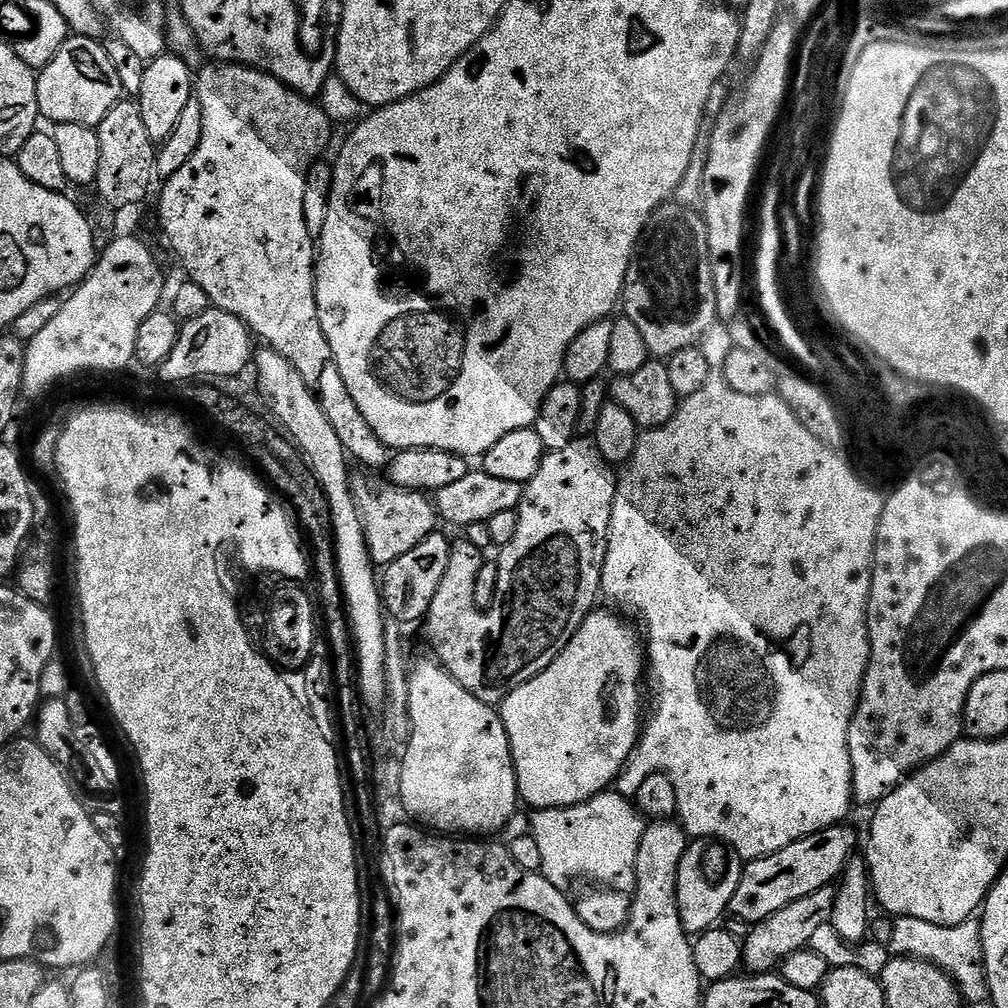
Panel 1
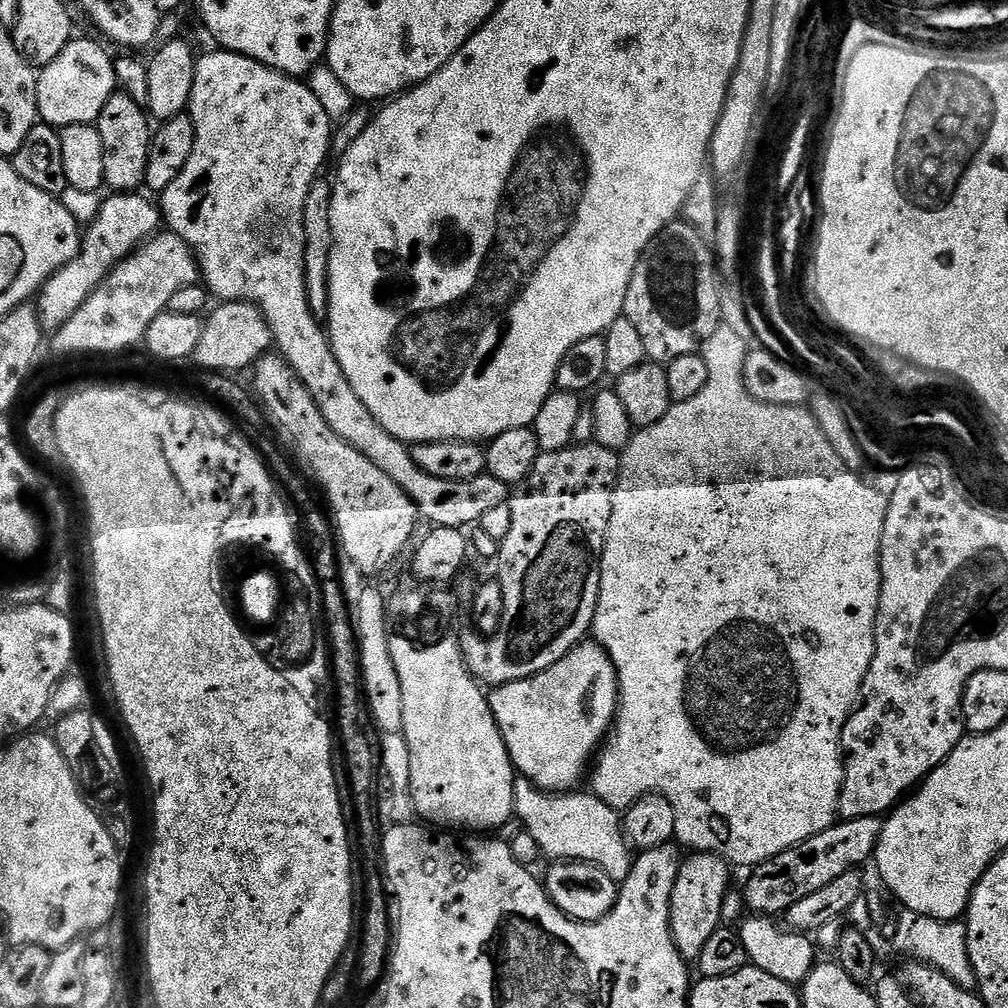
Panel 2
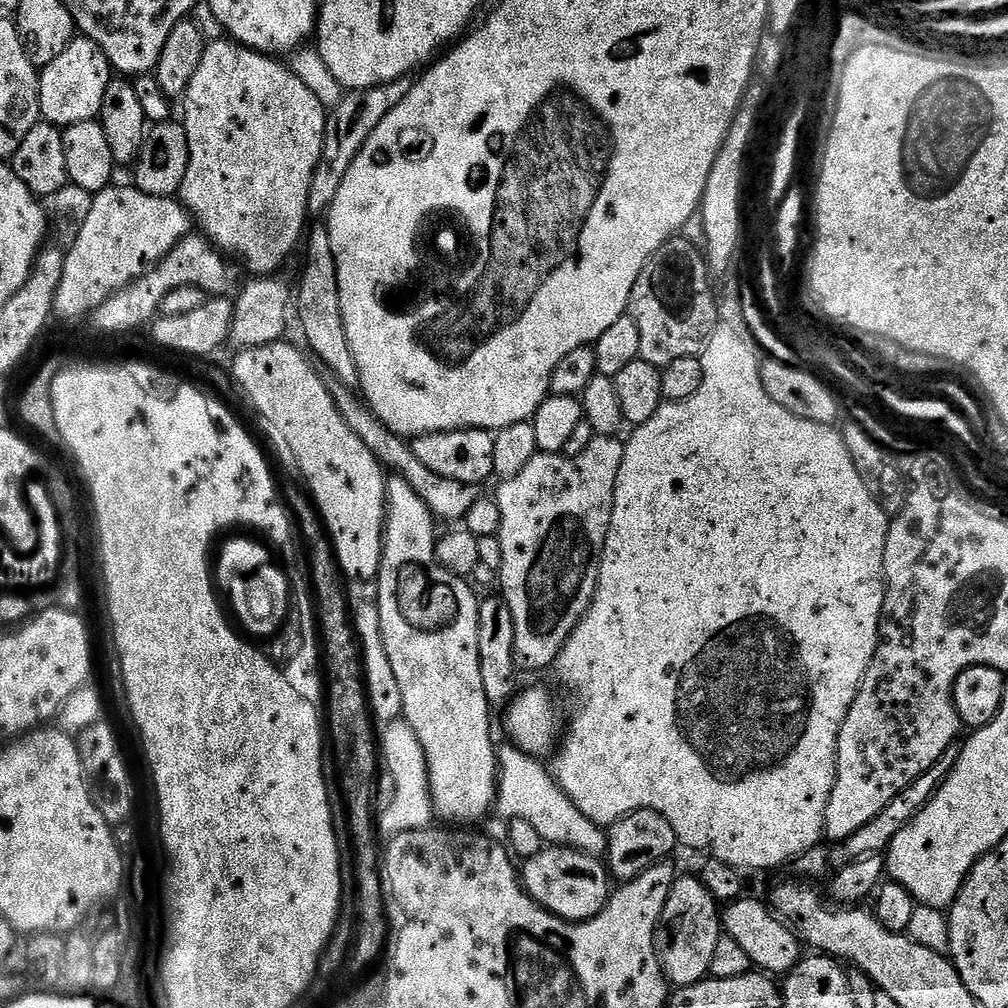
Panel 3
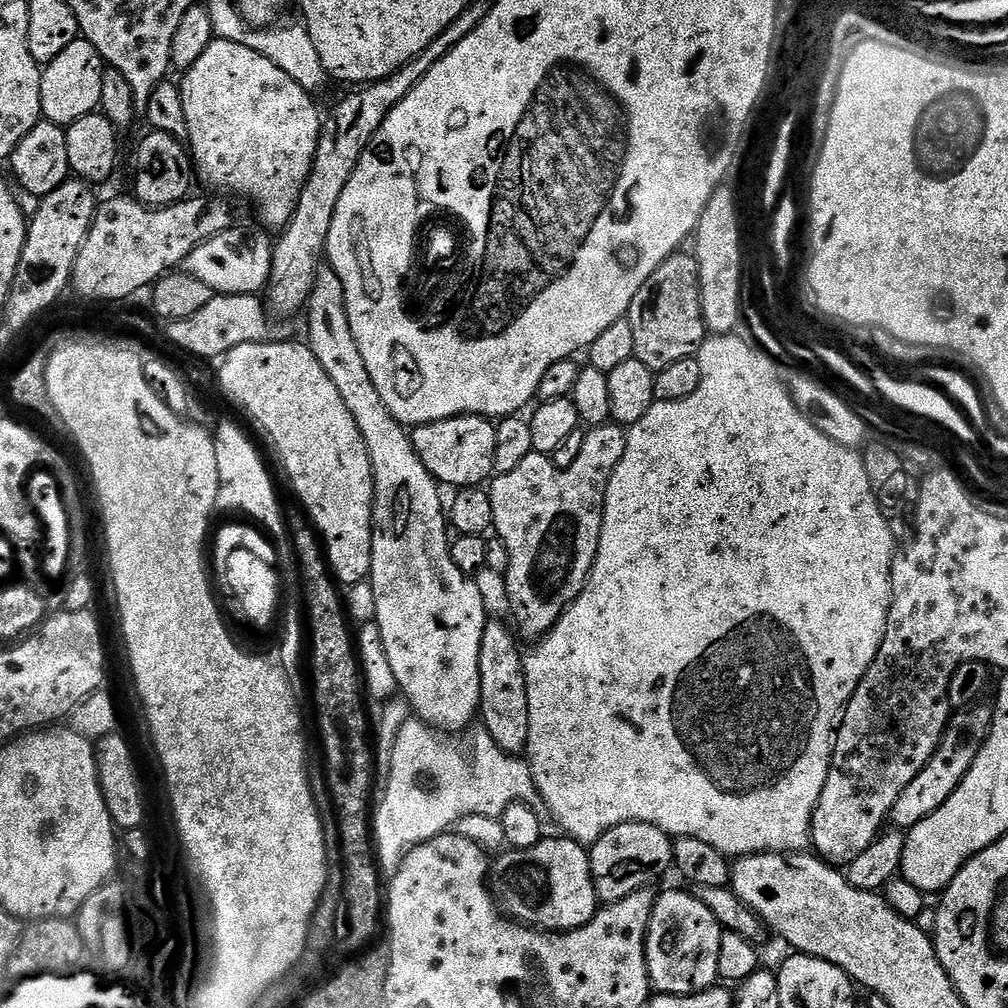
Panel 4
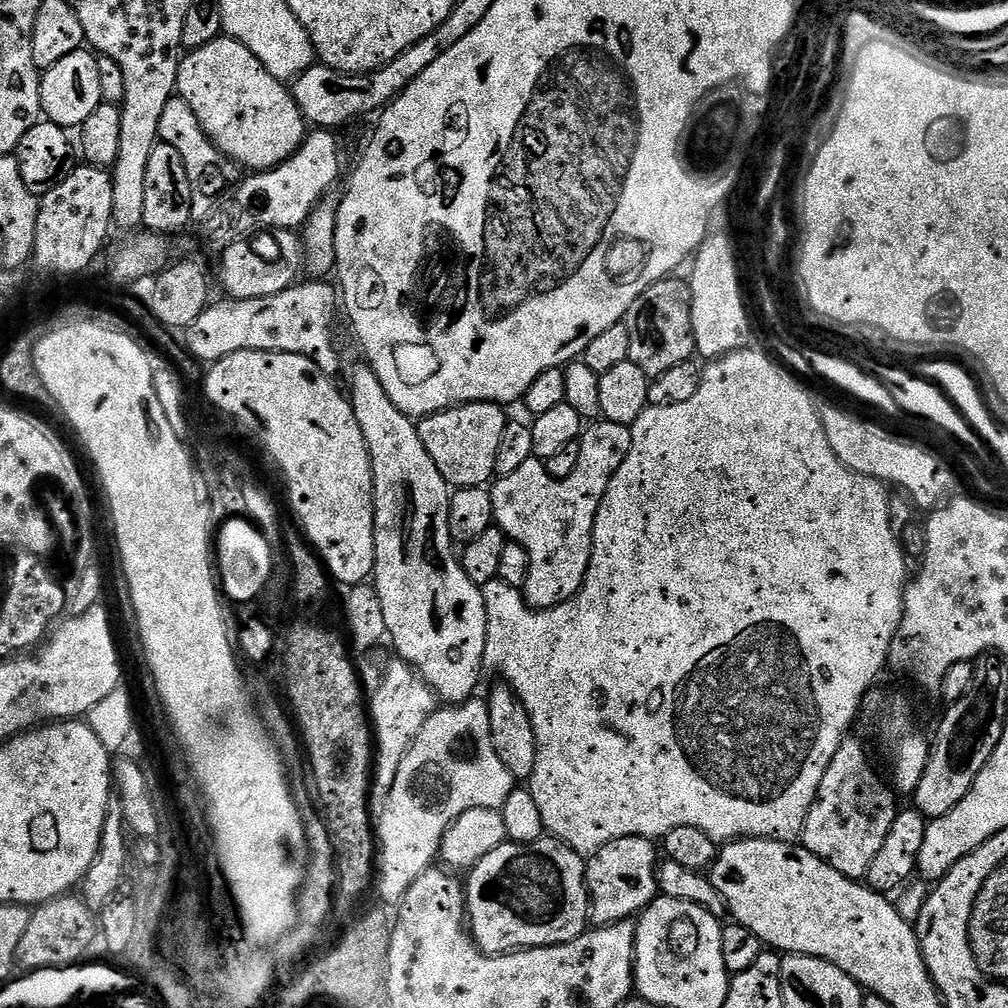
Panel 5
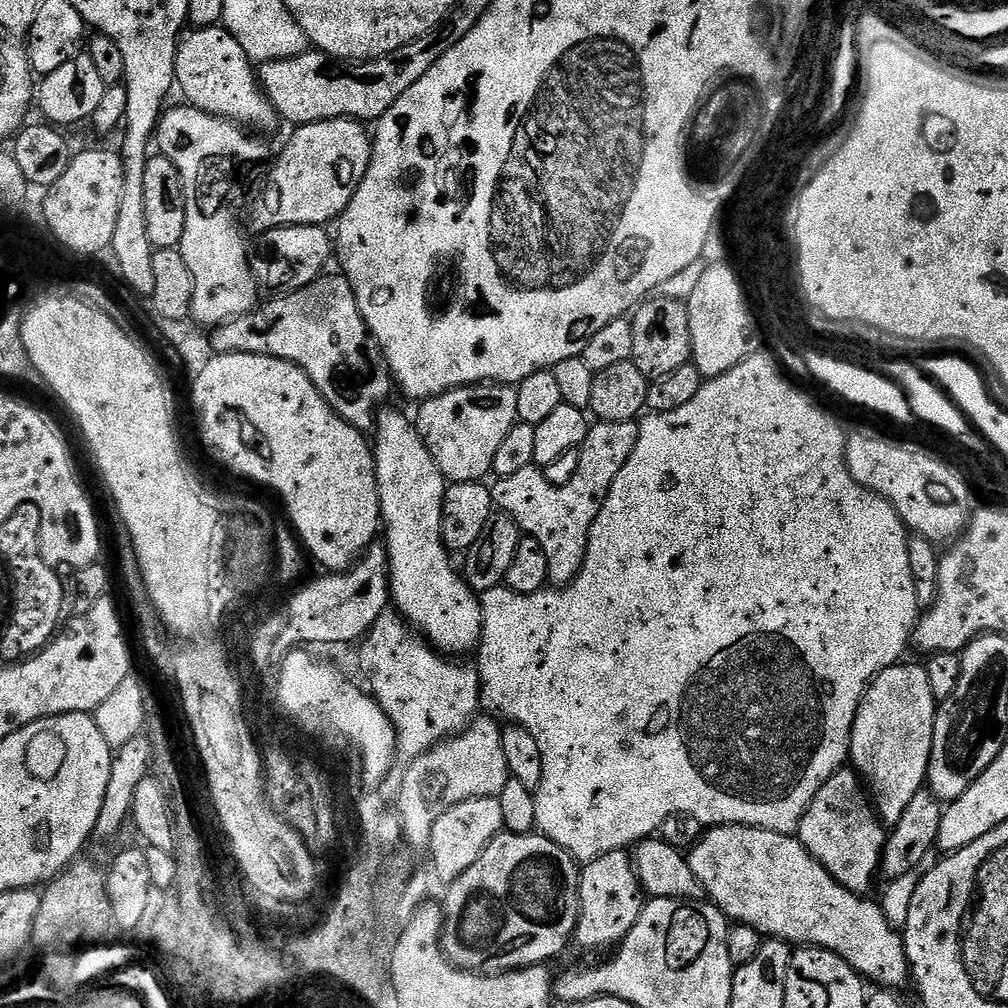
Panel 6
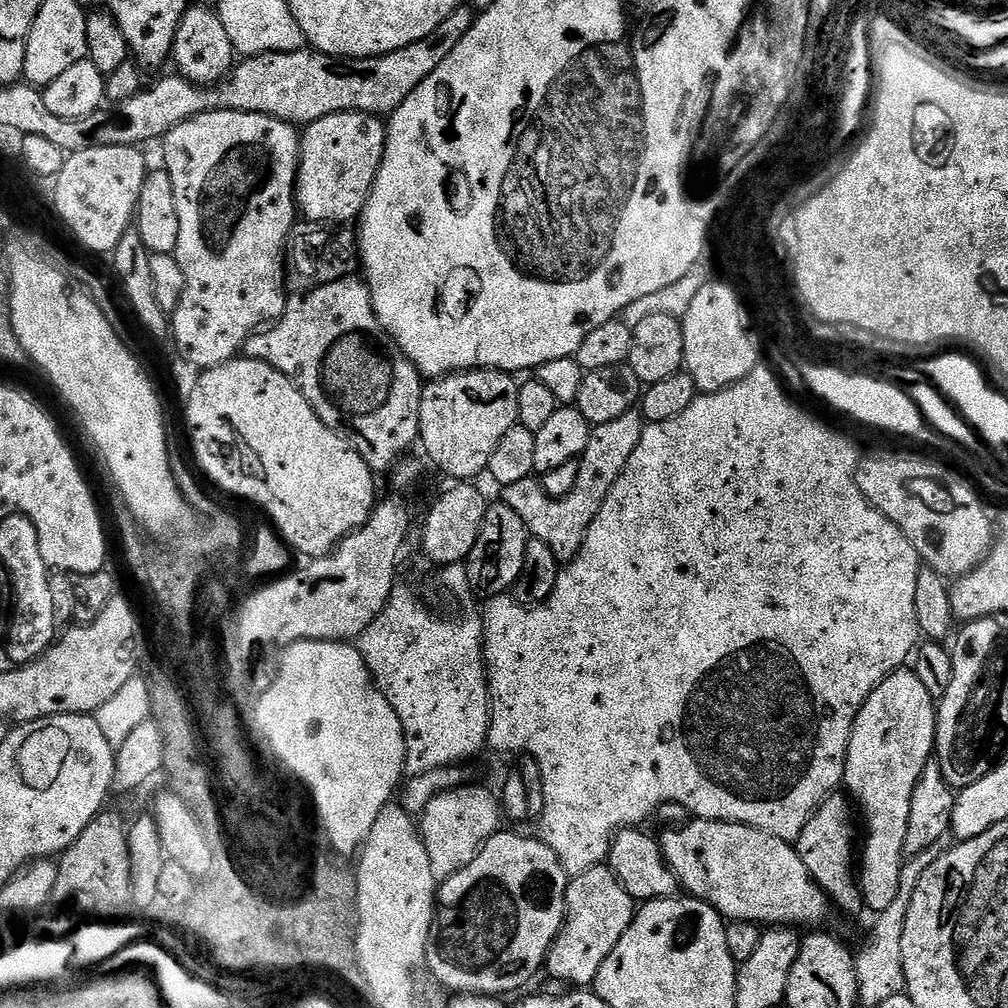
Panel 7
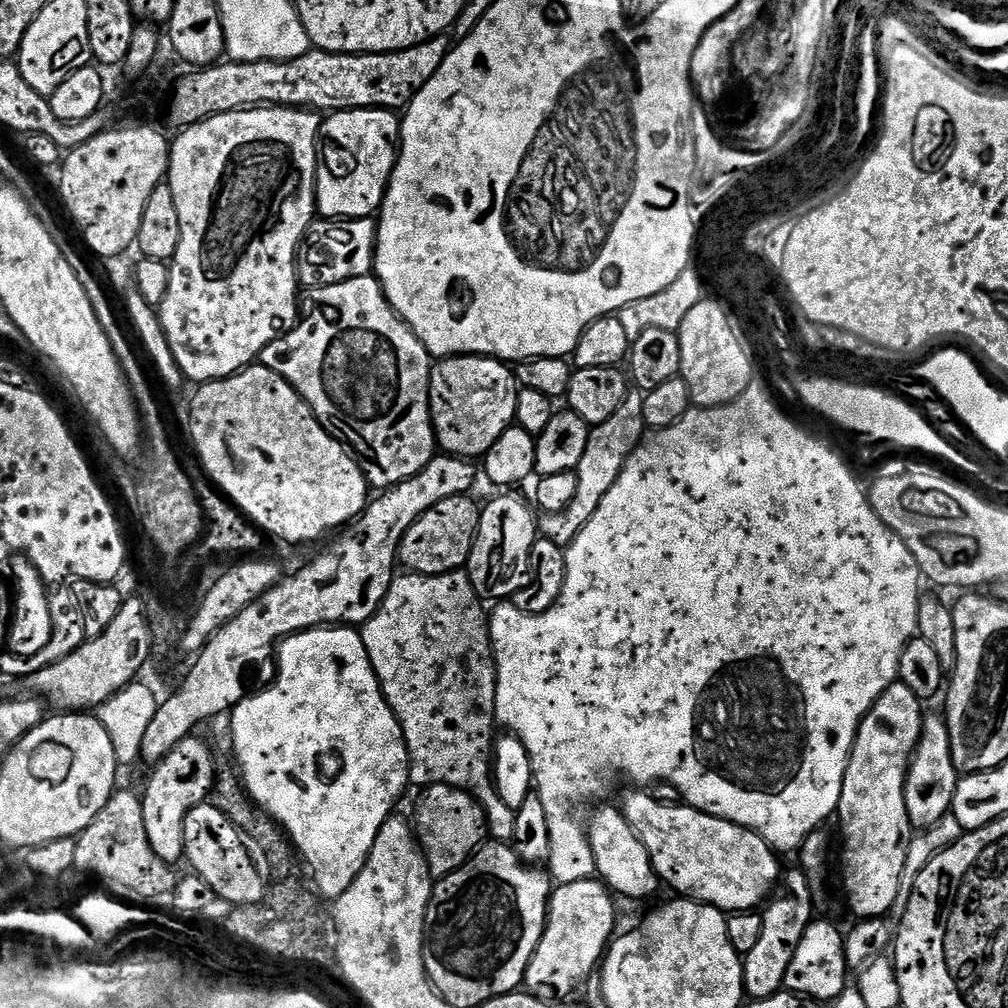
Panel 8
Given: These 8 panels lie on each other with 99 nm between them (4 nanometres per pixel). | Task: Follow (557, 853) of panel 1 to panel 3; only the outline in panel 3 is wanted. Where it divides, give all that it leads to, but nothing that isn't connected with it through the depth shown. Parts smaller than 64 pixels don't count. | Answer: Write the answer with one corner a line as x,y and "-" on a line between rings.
511,742
501,743
496,750
498,765
498,783
496,786
495,811
501,812
503,818
489,817
484,824
485,835
500,843
507,843
509,836
509,820
530,822
538,834
549,845
575,848
589,854
600,854
606,848
606,832
601,825
585,816
573,806
572,801
564,795
560,785
552,779
549,769
544,768
539,759
517,748

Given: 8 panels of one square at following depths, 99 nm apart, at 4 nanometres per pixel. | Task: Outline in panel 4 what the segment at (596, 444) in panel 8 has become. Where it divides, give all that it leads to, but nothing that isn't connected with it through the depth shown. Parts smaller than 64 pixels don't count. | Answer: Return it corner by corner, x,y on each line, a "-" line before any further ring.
615,422
597,424
585,431
582,450
571,466
559,468
554,466
551,455
532,451
519,466
510,470
510,474
496,476
491,481
490,495
494,510
492,523
495,535
510,554
506,577
508,606
511,619
516,619
518,632
520,627
521,637
524,635
531,642
539,641
582,594
594,558
598,554
606,486
618,462
622,462
622,454
626,454
627,445
628,433
621,425

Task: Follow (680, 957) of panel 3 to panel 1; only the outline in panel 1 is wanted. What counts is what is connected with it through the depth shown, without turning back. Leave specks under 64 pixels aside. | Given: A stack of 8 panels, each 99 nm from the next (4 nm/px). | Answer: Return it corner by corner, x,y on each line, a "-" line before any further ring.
699,838
689,843
680,863
676,887
676,905
685,932
699,934
721,923
722,917
728,912
728,903
734,898
734,890
738,890
741,875
742,861
727,844

